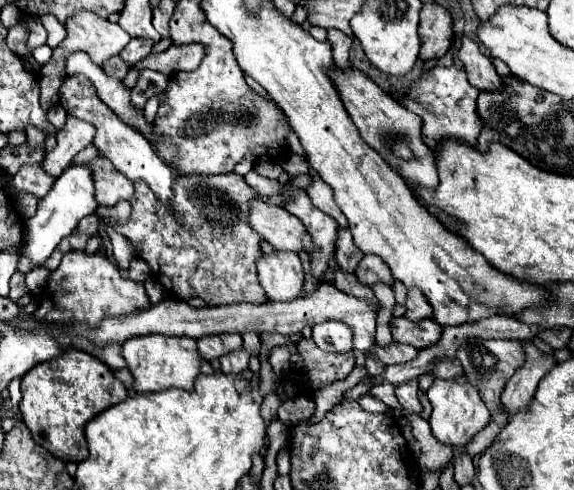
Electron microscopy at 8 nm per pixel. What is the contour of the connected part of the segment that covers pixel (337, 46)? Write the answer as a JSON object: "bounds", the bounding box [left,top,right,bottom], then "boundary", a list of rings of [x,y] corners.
{"bounds":[327,28,353,70],"boundary":[[[333,28],[327,30],[327,40],[329,40],[331,46],[333,46],[333,58],[335,58],[337,68],[347,70],[347,68],[351,66],[349,50],[351,50],[351,42],[353,42],[353,40],[347,38],[345,34],[341,34],[341,30],[333,30]]]}

